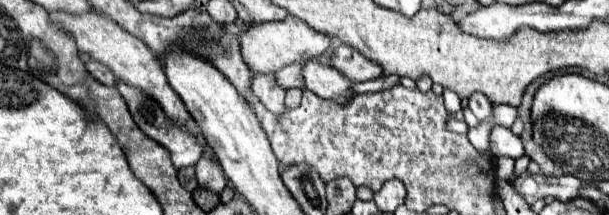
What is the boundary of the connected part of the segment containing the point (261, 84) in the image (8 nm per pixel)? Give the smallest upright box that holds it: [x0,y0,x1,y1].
[251,73,285,113]

